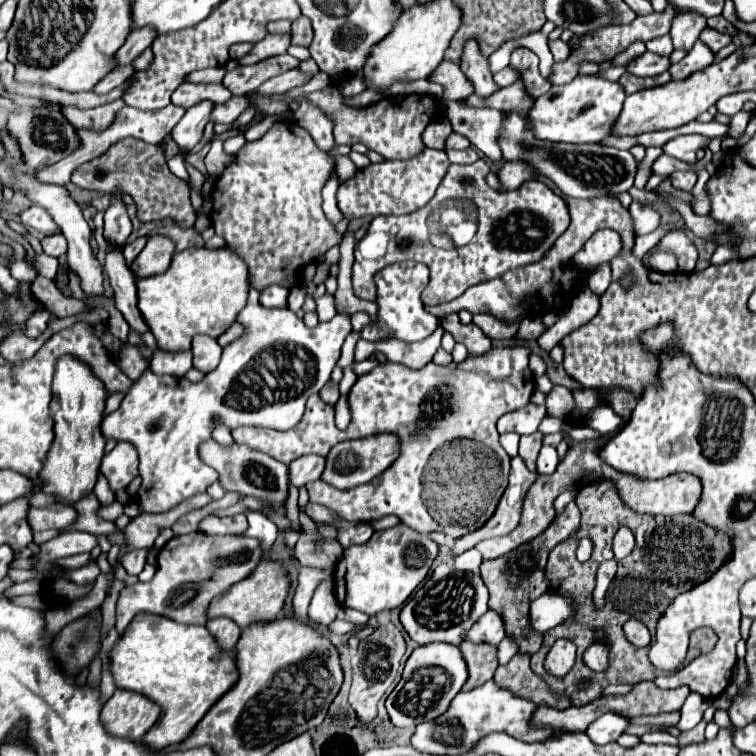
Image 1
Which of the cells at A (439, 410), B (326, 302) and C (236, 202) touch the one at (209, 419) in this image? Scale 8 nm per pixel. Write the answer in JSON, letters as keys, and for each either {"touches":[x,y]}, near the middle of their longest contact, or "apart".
{"A":{"touches":[276,428]},"B":{"touches":[331,319]},"C":{"touches":[255,287]}}

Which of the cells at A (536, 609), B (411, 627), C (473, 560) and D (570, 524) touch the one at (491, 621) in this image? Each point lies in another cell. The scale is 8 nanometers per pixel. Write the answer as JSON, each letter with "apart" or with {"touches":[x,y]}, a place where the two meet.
{"A":"apart","B":{"touches":[475,623]},"C":"apart","D":{"touches":[501,620]}}

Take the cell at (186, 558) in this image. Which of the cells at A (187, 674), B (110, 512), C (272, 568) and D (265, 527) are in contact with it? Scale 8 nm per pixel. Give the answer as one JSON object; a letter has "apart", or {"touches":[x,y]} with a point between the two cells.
{"A":{"touches":[165,616]},"B":"apart","C":{"touches":[231,586]},"D":{"touches":[255,538]}}

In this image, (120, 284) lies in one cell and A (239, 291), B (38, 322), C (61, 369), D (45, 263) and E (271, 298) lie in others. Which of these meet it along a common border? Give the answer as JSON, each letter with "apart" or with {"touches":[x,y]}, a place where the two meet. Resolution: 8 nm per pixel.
{"A":{"touches":[138,308]},"B":"apart","C":"apart","D":"apart","E":"apart"}

